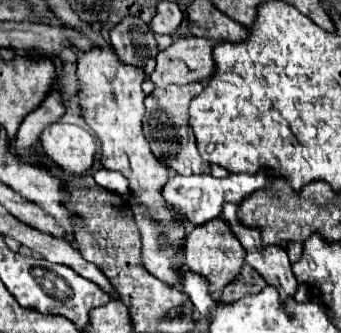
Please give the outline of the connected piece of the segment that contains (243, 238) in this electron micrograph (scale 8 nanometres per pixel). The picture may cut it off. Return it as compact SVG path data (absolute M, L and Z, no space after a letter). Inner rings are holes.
M227 204L223 206L223 218L229 222L231 232L239 238L241 246L247 252L247 264L253 266L269 286L275 286L275 290L279 292L279 300L287 300L293 298L297 292L297 278L293 274L291 262L287 258L287 252L281 246L269 246L263 248L261 246L261 234L255 228L247 228L247 226L239 226L237 220L237 206L235 204Z

